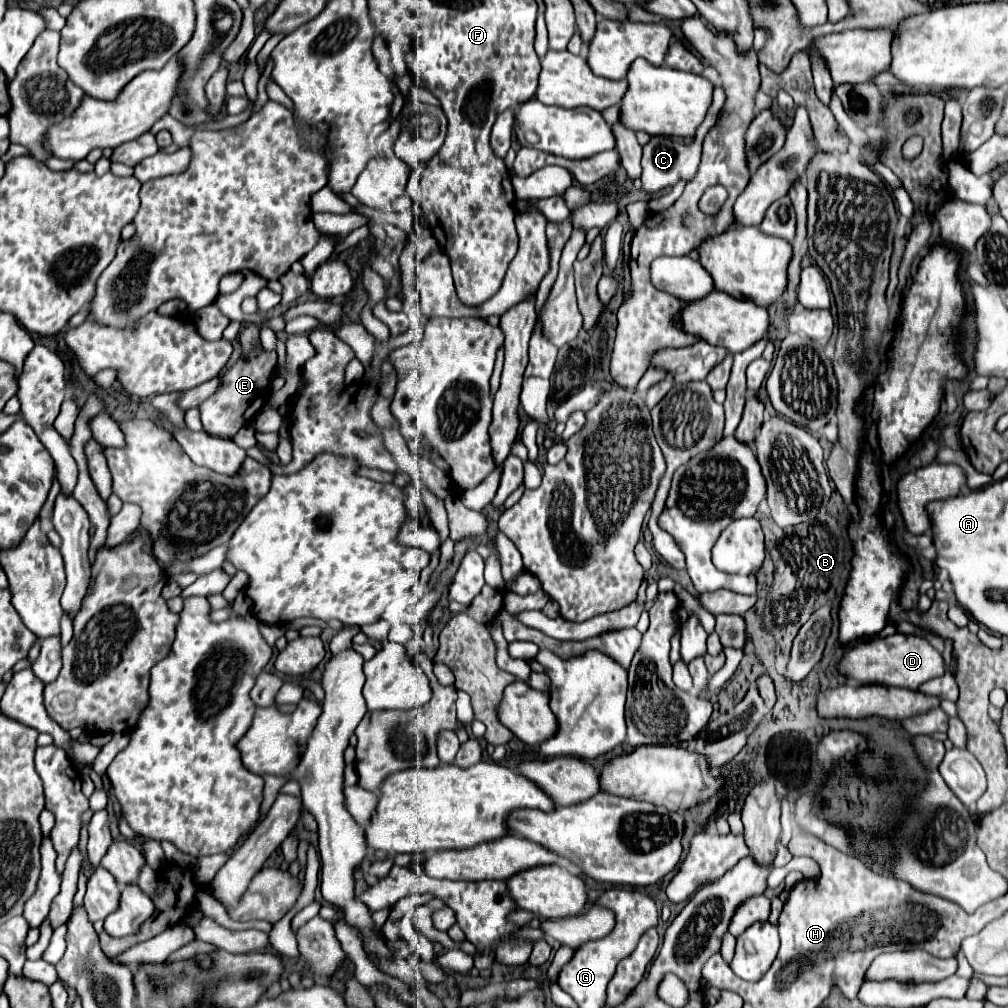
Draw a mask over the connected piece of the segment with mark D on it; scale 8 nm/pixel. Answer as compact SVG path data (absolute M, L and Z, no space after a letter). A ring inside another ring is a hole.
M893 633L887 637L875 637L871 641L855 643L851 649L845 651L839 669L849 679L855 679L865 685L879 683L879 685L917 689L921 683L925 683L929 679L943 677L945 675L945 661L943 661L943 655L925 637Z

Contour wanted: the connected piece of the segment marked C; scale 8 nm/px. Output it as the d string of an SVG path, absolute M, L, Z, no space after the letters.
M697 135L697 139L687 149L683 143L671 137L651 137L649 143L643 145L643 189L653 195L657 191L663 191L665 187L673 187L679 179L689 181L699 167L701 139L703 135Z

